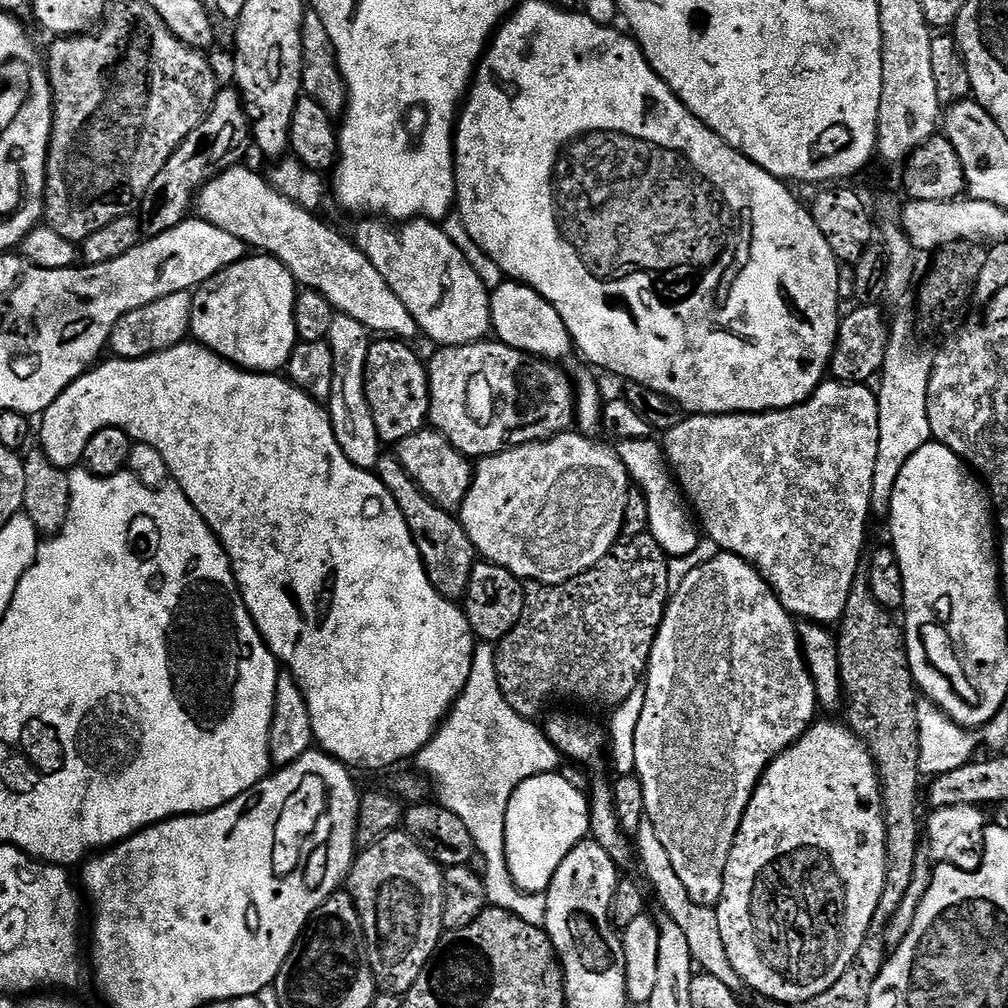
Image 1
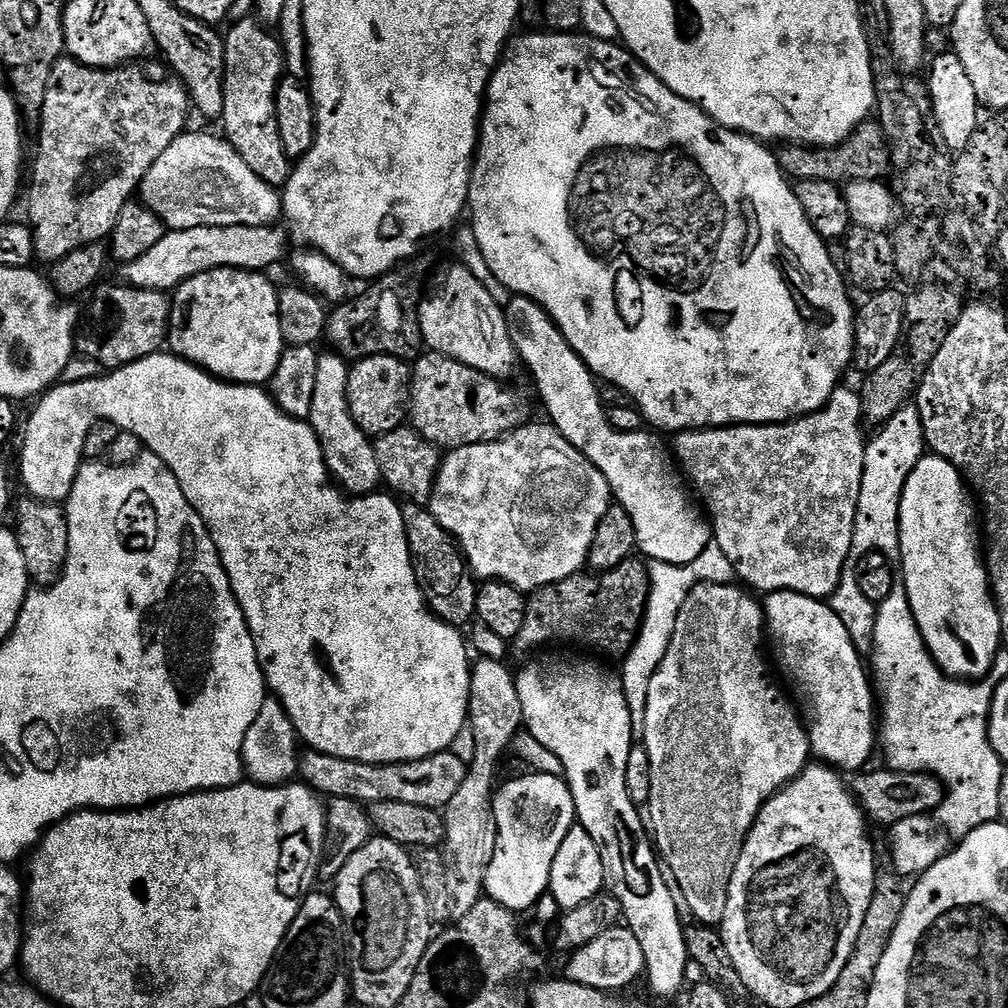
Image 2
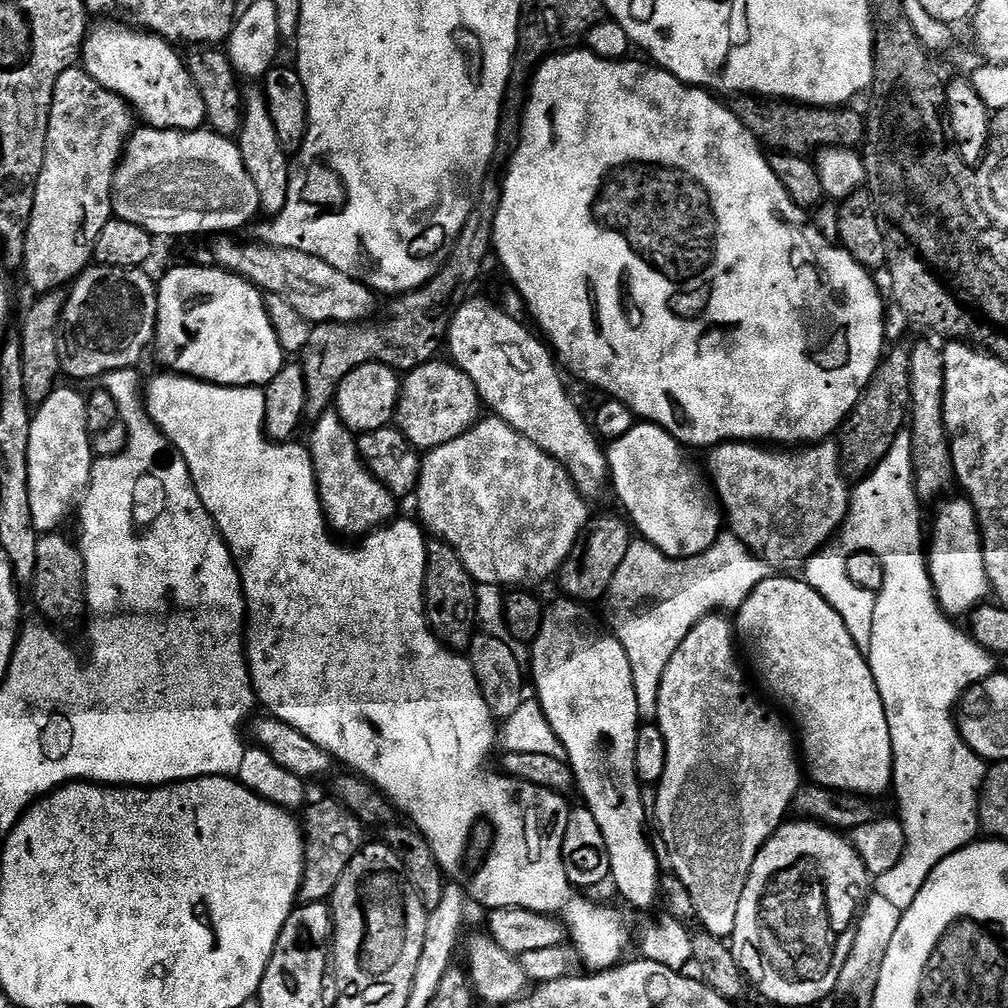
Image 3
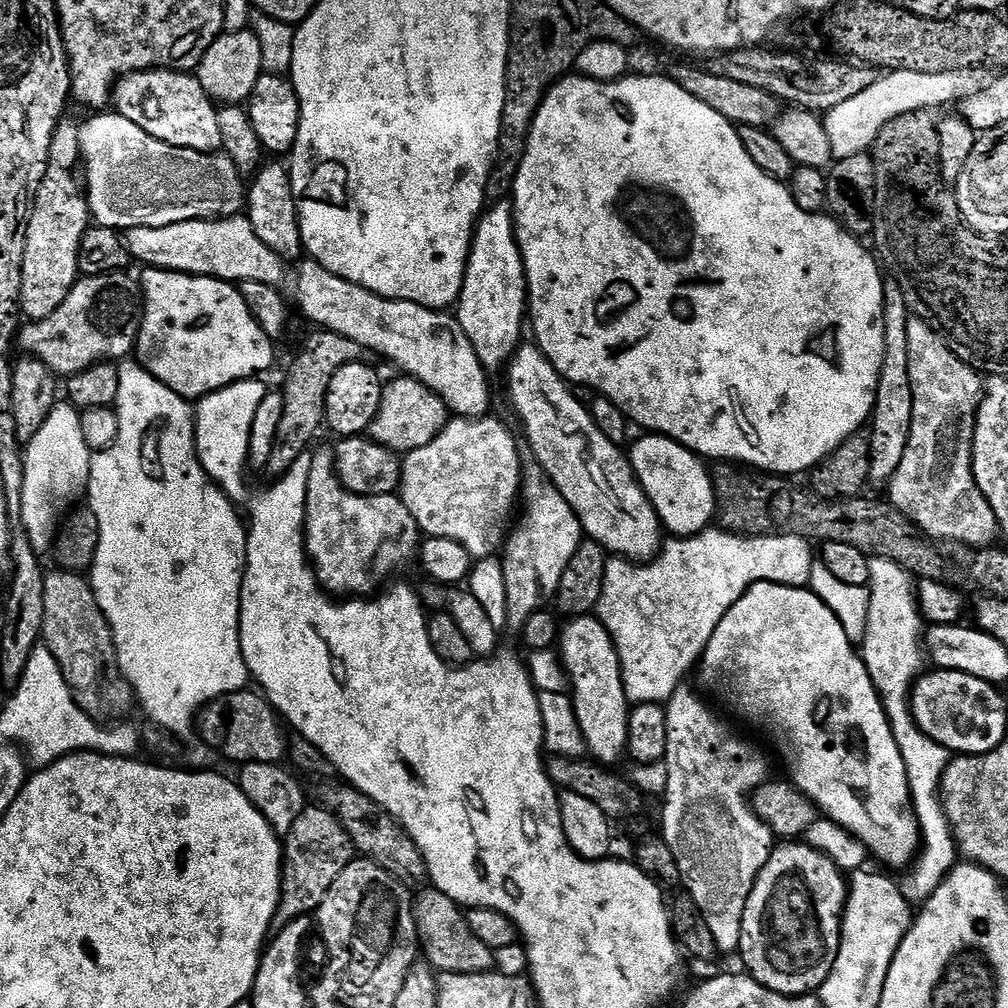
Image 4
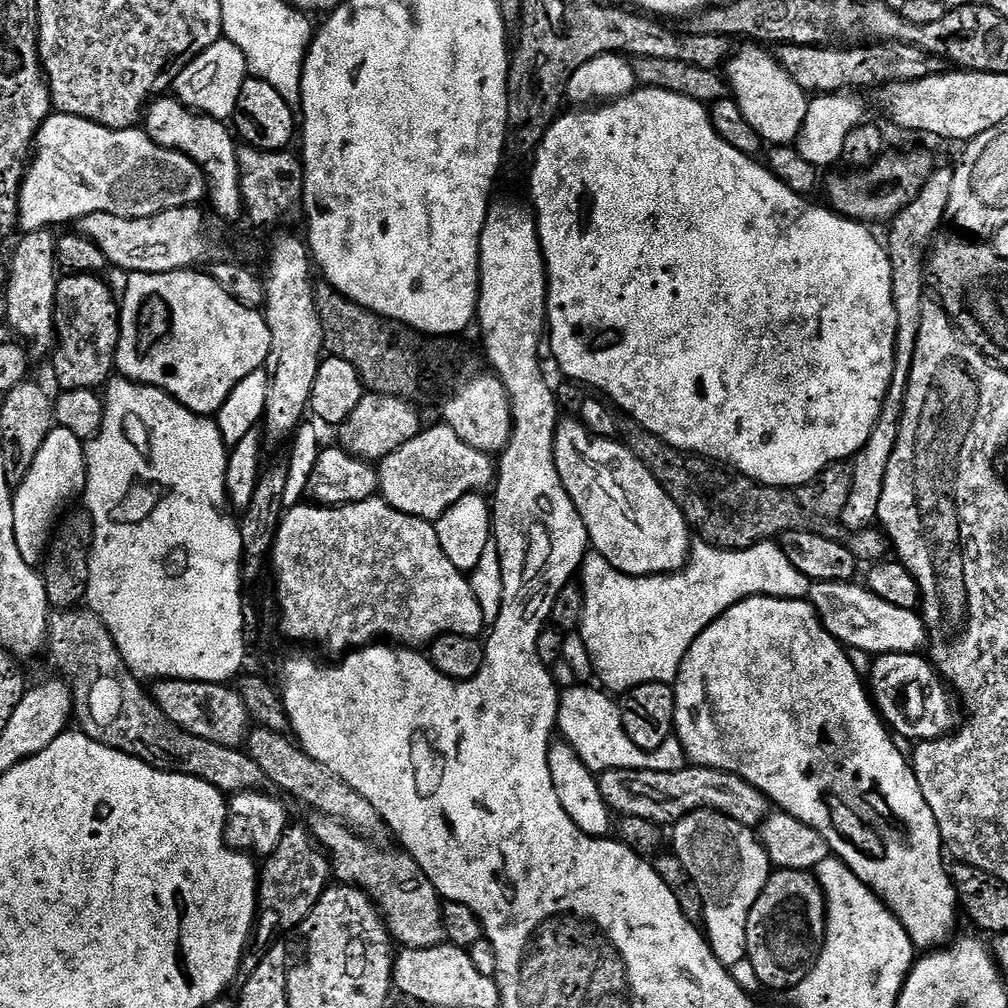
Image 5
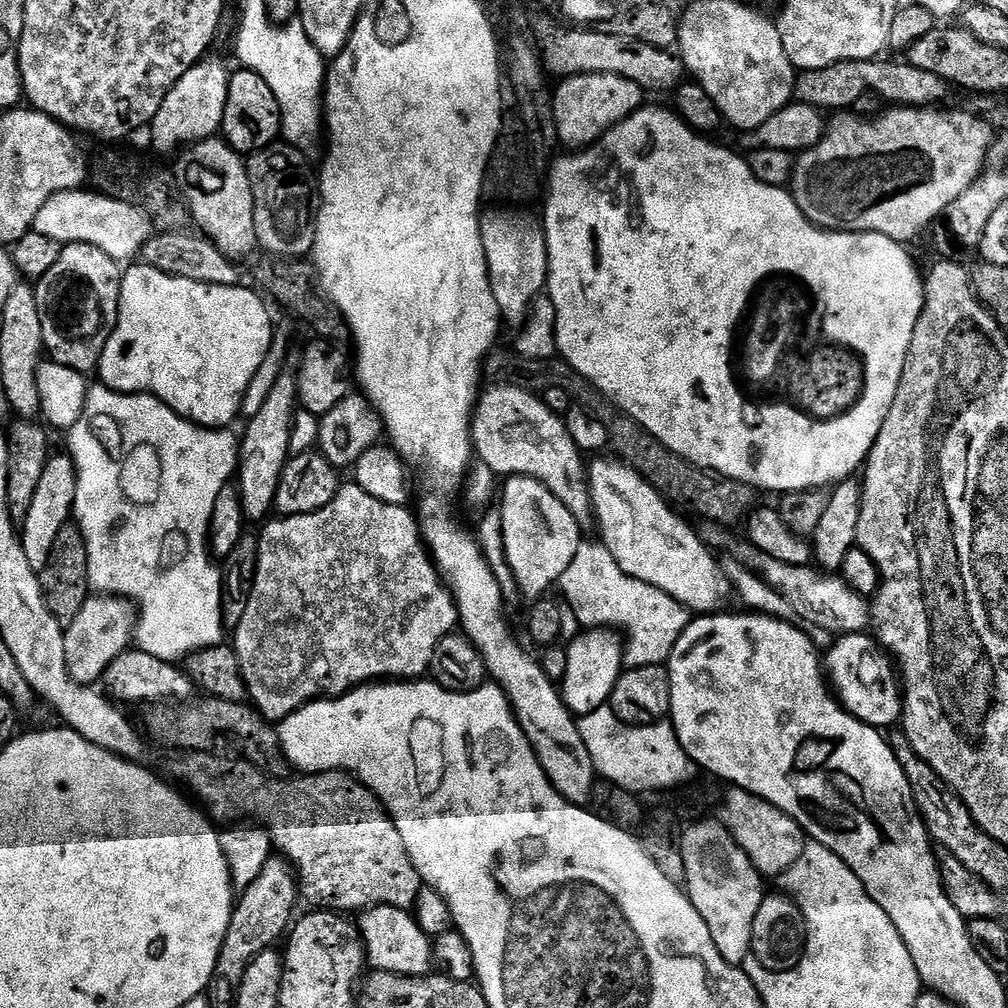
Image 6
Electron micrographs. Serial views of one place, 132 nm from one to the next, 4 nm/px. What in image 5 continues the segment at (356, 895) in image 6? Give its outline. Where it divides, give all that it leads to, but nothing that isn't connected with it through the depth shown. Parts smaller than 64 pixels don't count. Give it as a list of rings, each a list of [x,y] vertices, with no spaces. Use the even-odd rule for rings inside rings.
[[[89,608],[55,611],[49,617],[47,647],[49,654],[51,652],[62,672],[60,674],[71,680],[73,715],[75,721],[79,722],[77,724],[79,729],[88,733],[90,738],[94,738],[114,750],[130,754],[163,772],[177,772],[194,778],[202,778],[206,782],[210,782],[210,786],[214,786],[219,792],[225,794],[250,792],[265,787],[264,772],[258,766],[258,762],[254,762],[254,758],[248,756],[247,751],[218,746],[218,742],[206,742],[206,738],[198,738],[194,734],[190,734],[186,730],[182,730],[182,726],[174,726],[174,722],[170,722],[170,718],[166,718],[166,714],[162,714],[162,710],[152,699],[149,689],[143,688],[140,685],[143,683],[126,666],[109,628],[96,612]],[[316,814],[311,818],[312,835],[330,857],[333,877],[339,883],[361,888],[372,897],[397,945],[432,948],[435,944],[445,943],[444,919],[440,913],[442,897],[412,856],[403,850],[387,852],[384,846],[355,836],[345,824],[329,816]]]

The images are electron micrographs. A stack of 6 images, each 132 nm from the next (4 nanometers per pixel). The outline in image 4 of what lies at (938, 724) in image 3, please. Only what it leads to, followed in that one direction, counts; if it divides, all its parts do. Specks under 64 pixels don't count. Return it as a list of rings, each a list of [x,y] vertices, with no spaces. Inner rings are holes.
[[[883,558],[872,560],[870,574],[870,590],[847,586],[830,573],[823,561],[816,560],[812,564],[809,587],[842,623],[847,638],[854,646],[860,645],[864,639],[862,659],[872,679],[872,685],[880,693],[880,701],[884,704],[884,713],[887,714],[892,727],[894,742],[898,742],[898,750],[906,766],[912,808],[916,811],[916,821],[920,827],[920,850],[907,873],[909,876],[902,880],[900,889],[909,904],[922,906],[958,863],[956,840],[952,837],[952,827],[939,798],[940,779],[944,777],[950,753],[947,748],[922,734],[912,717],[910,693],[925,667],[924,660],[926,664],[926,652],[922,647],[922,628],[920,632],[922,617],[914,591],[913,577],[908,575],[902,565]]]

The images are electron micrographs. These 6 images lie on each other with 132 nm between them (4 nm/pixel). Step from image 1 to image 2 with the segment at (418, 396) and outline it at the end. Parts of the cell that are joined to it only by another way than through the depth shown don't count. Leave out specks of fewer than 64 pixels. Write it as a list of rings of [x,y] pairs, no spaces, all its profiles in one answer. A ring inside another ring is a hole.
[[[366,356],[355,361],[348,372],[348,401],[354,414],[354,420],[368,436],[379,438],[390,434],[390,430],[405,427],[412,406],[412,368],[409,361],[393,356]]]

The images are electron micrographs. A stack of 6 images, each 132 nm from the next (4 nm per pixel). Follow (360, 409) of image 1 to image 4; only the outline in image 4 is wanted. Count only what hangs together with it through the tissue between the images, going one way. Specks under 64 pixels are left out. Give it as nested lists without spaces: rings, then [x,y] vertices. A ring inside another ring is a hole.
[[[331,447],[315,449],[312,452],[310,462],[310,474],[306,478],[306,518],[304,519],[304,546],[308,554],[308,559],[312,566],[312,571],[316,573],[316,578],[320,582],[325,593],[336,598],[368,598],[379,593],[381,589],[389,583],[388,576],[392,576],[403,564],[408,564],[412,559],[417,559],[418,549],[422,544],[422,533],[420,527],[414,522],[410,510],[401,502],[399,495],[390,496],[359,496],[353,492],[347,492],[342,486],[342,482],[336,473],[336,453]]]

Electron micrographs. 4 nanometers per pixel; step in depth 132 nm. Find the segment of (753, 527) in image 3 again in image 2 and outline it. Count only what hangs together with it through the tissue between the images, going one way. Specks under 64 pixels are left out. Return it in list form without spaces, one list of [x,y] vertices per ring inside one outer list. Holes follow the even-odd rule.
[[[841,386],[836,389],[836,393],[832,395],[827,404],[823,408],[819,408],[817,412],[812,412],[808,416],[797,416],[784,424],[737,424],[726,428],[689,428],[675,437],[675,459],[682,465],[691,487],[695,489],[698,496],[698,491],[700,491],[701,497],[699,496],[699,499],[710,517],[714,542],[722,550],[722,554],[726,554],[726,558],[730,558],[737,577],[741,581],[744,579],[743,583],[749,589],[760,594],[797,592],[817,598],[831,597],[836,591],[851,554],[851,543],[854,542],[858,494],[862,490],[862,474],[864,473],[864,450],[866,447],[864,428],[866,429],[864,404],[860,401],[859,391],[853,390],[851,392],[847,386]]]

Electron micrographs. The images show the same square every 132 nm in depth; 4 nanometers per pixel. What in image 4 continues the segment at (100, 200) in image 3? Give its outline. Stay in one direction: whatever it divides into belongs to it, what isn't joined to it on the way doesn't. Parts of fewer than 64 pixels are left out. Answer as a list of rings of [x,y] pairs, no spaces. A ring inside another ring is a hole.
[[[65,118],[57,126],[52,139],[46,178],[42,178],[26,230],[20,311],[29,321],[54,314],[54,310],[66,302],[66,294],[70,294],[80,276],[80,247],[90,226],[86,188],[77,172],[81,160],[80,124]]]

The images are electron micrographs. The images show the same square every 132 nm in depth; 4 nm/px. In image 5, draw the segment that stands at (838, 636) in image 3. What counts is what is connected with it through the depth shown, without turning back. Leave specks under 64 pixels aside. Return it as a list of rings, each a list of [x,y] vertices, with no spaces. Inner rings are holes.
[[[752,596],[748,600],[738,602],[733,608],[723,612],[709,628],[702,630],[702,634],[698,634],[698,638],[684,656],[680,672],[674,681],[676,689],[674,736],[680,740],[687,759],[693,765],[737,772],[742,778],[746,778],[746,782],[758,786],[758,790],[762,790],[762,794],[766,794],[779,811],[788,812],[806,826],[818,830],[818,834],[826,838],[829,853],[846,866],[850,866],[850,870],[858,874],[860,881],[887,904],[890,911],[898,918],[898,922],[902,922],[906,934],[912,939],[913,949],[936,950],[949,939],[947,936],[951,934],[952,927],[956,924],[956,912],[958,914],[956,888],[952,885],[946,864],[944,868],[946,852],[942,847],[938,822],[930,806],[926,806],[926,798],[922,798],[922,790],[918,786],[918,778],[914,774],[909,757],[903,756],[896,749],[897,741],[893,733],[889,731],[880,713],[877,712],[865,681],[864,684],[860,681],[860,676],[847,654],[849,655],[845,645],[826,631],[820,623],[819,616],[816,615],[815,608],[807,599],[780,600],[776,596]]]

